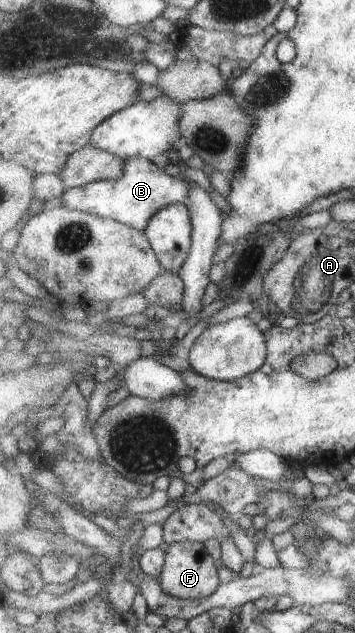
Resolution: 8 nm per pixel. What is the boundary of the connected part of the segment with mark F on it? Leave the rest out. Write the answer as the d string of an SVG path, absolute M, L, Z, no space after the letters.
M177 542L168 547L166 553L166 565L161 573L161 588L170 597L179 600L203 600L214 595L220 588L219 573L215 559L208 553L206 545L200 542Z

